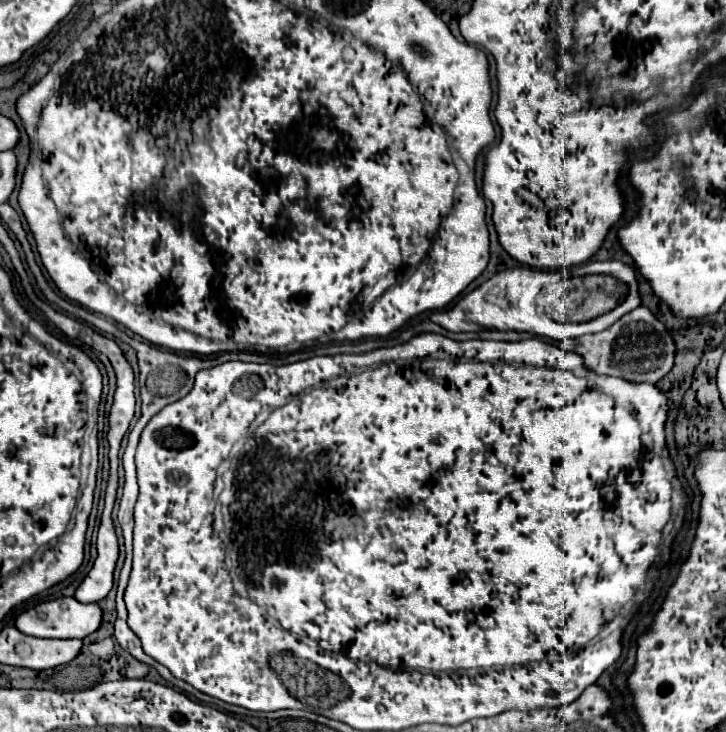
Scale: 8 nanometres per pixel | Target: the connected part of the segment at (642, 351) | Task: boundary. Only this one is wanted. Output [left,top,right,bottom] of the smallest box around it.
[574,306,676,384]

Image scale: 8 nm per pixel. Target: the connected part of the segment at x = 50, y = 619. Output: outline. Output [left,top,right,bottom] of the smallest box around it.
[16,598,102,638]

